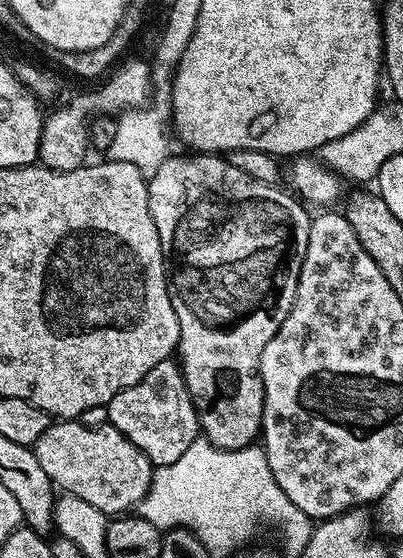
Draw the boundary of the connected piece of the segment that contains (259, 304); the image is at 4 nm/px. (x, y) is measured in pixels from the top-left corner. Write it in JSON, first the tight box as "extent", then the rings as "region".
{"extent":[148,154,312,450],"region":[[[177,154],[167,156],[164,166],[160,166],[160,170],[156,170],[156,174],[148,180],[148,210],[152,210],[152,222],[156,222],[156,234],[160,234],[168,294],[172,298],[172,310],[176,310],[176,322],[180,324],[176,360],[181,367],[188,394],[198,412],[201,435],[217,448],[224,450],[248,448],[259,439],[262,430],[264,386],[258,369],[260,358],[264,354],[264,346],[268,346],[276,330],[280,330],[280,322],[284,322],[284,318],[288,318],[288,310],[292,310],[292,302],[296,298],[296,282],[300,274],[300,266],[304,262],[304,250],[308,250],[308,230],[312,216],[311,213],[305,212],[307,209],[301,199],[295,198],[289,191],[281,192],[278,186],[257,181],[244,170],[232,166],[221,155],[186,155],[190,156],[177,156]]]}

